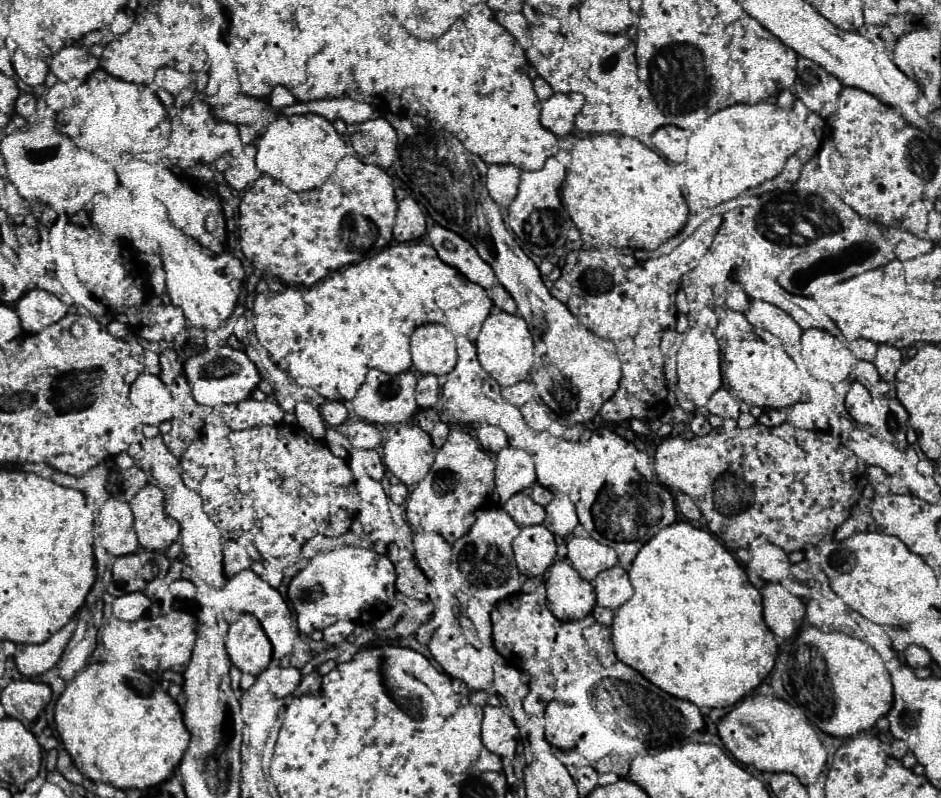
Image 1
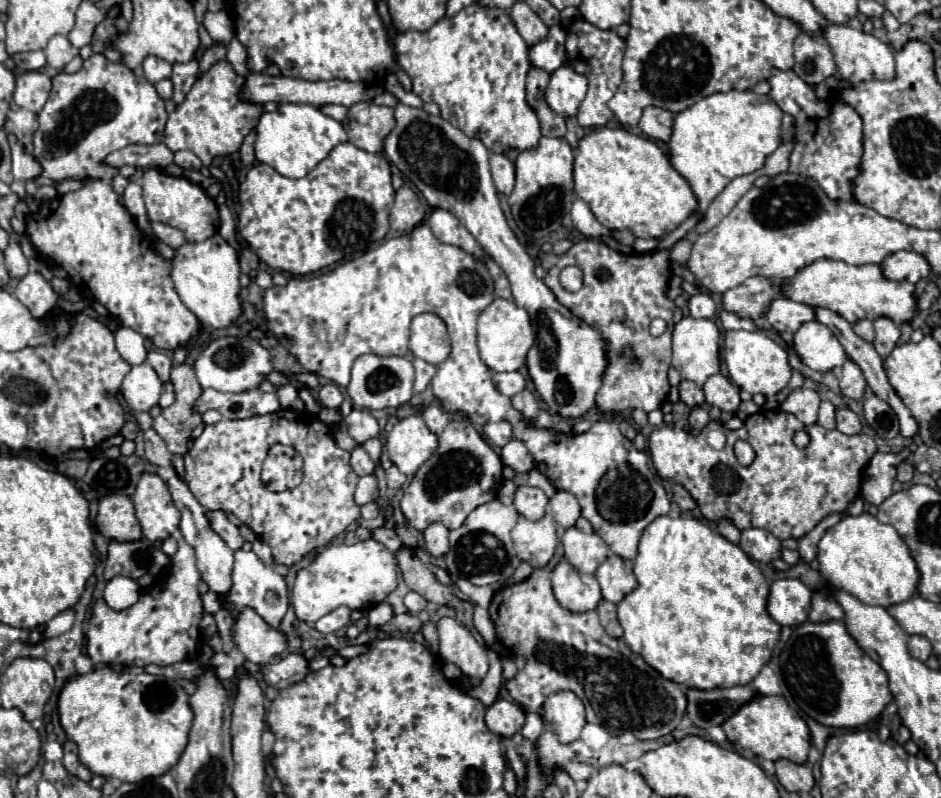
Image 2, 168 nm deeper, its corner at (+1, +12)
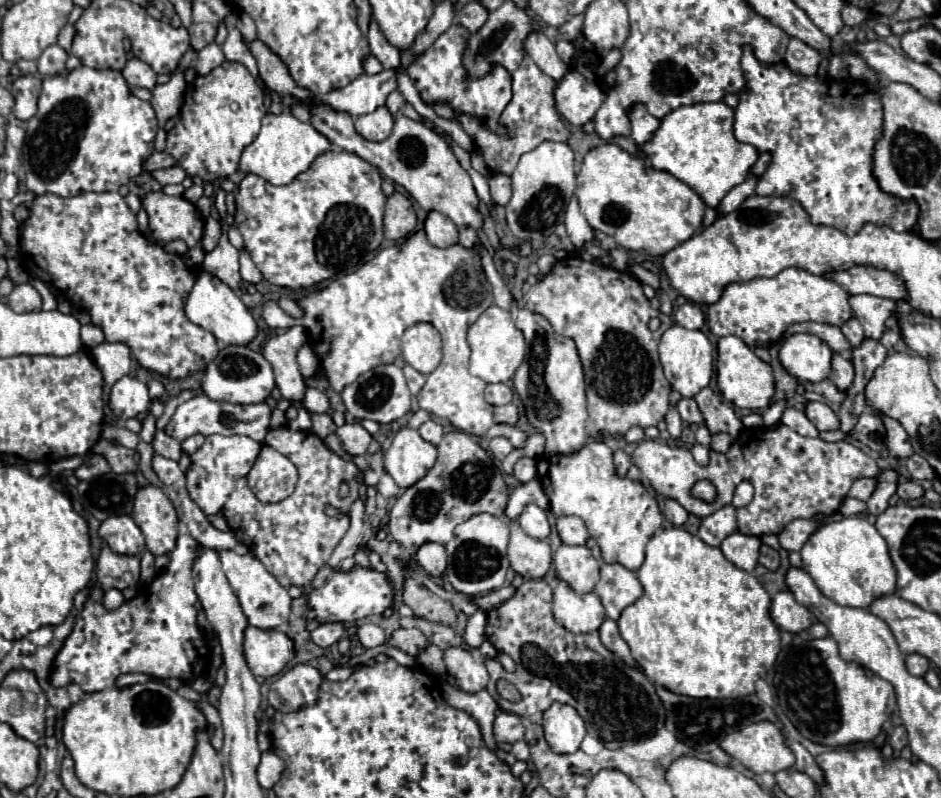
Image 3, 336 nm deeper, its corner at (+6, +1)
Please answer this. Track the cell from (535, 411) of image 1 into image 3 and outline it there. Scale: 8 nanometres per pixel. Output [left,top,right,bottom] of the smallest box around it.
[494,404,520,424]

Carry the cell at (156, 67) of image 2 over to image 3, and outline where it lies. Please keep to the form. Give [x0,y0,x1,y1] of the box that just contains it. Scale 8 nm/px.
[122,58,158,90]

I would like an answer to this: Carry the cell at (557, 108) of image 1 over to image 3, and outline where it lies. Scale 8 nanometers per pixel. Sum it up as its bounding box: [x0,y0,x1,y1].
[554,70,604,126]

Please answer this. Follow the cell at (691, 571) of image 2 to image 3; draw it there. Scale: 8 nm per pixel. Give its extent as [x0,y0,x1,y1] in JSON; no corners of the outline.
[618,527,780,699]

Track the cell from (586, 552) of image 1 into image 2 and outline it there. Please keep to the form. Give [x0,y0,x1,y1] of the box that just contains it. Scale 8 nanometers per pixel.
[561,527,609,575]

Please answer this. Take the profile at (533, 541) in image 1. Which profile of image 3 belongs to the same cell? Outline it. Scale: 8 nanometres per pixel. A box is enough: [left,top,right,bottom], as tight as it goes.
[508,520,552,578]

